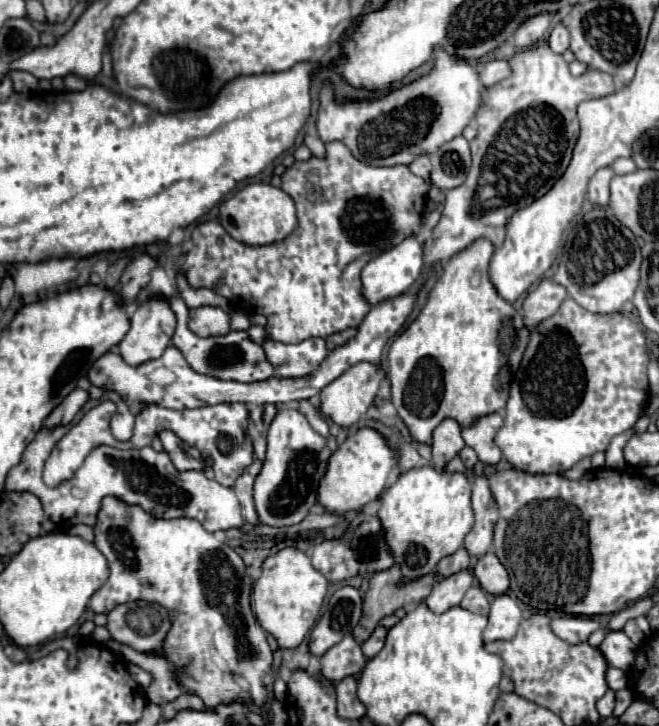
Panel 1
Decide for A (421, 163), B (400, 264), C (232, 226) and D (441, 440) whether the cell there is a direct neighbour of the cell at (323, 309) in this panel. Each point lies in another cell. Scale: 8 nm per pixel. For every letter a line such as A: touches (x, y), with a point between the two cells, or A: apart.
A: touches (414, 174)
B: touches (361, 284)
C: touches (267, 243)
D: apart

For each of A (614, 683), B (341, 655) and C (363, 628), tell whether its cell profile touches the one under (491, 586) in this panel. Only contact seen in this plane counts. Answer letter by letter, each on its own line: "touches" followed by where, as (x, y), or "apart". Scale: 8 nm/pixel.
A: apart
B: apart
C: apart

